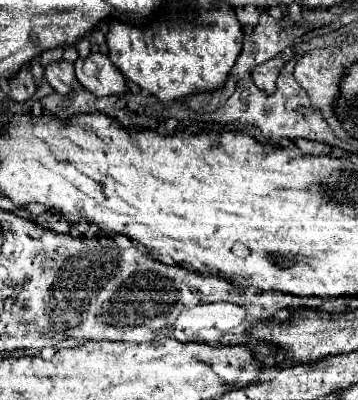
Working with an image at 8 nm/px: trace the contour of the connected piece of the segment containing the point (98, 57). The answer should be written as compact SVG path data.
M90 53L85 59L74 63L78 81L96 97L122 95L126 91L124 75L104 53Z

